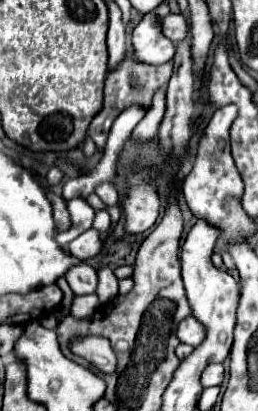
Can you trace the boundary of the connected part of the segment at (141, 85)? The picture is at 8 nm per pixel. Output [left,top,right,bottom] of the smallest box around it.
[88,50,172,148]

